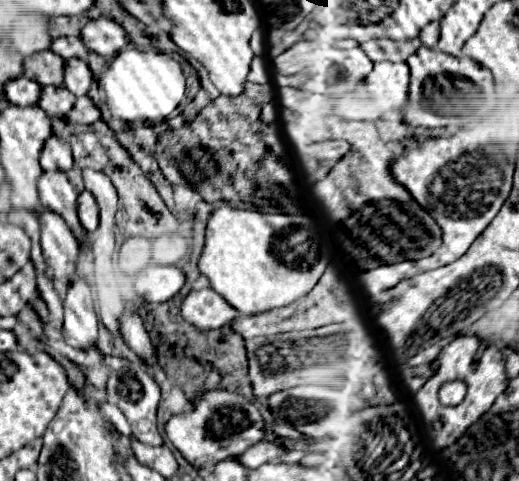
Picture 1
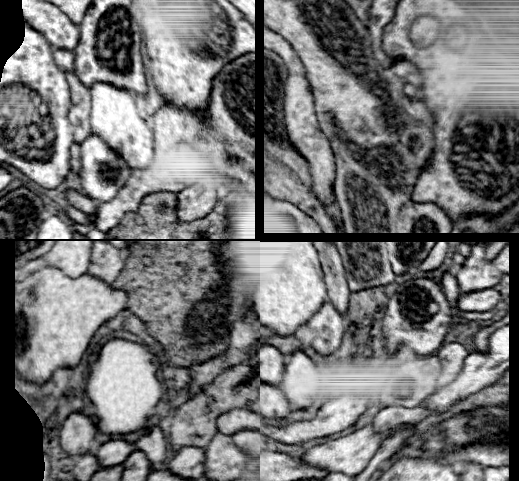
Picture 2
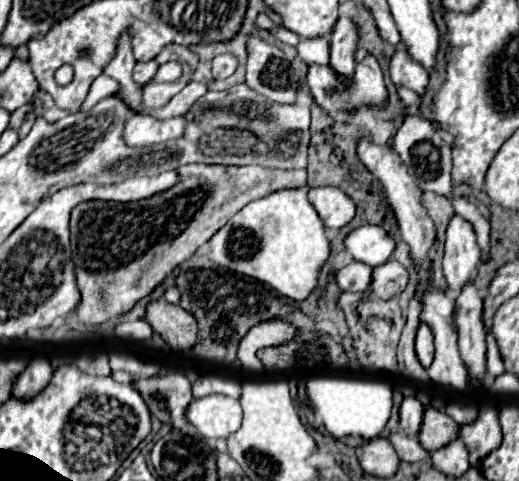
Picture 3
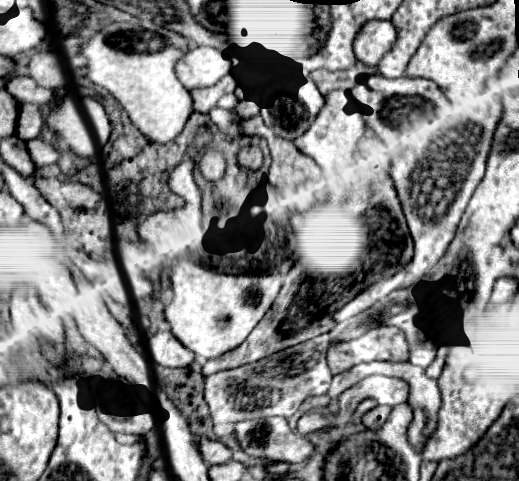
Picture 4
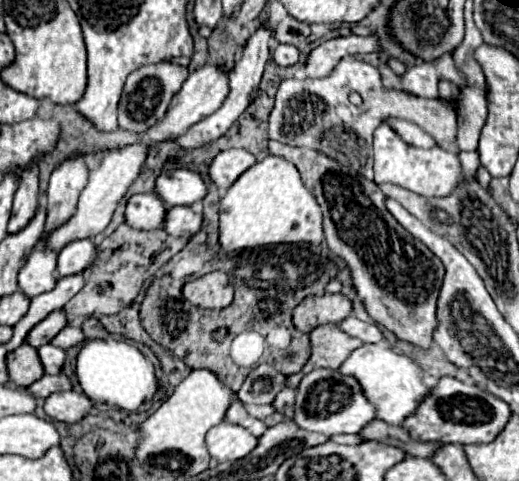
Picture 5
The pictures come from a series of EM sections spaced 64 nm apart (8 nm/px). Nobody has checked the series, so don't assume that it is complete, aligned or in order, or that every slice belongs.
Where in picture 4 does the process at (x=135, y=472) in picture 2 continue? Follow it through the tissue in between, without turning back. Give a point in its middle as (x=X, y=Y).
(x=14, y=152)

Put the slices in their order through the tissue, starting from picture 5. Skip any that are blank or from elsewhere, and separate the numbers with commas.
5, 4, 3, 1, 2

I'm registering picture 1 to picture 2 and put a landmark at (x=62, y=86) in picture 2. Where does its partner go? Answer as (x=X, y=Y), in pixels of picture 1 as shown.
(x=402, y=32)

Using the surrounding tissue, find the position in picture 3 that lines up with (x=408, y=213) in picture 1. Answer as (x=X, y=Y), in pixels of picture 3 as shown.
(x=86, y=250)

